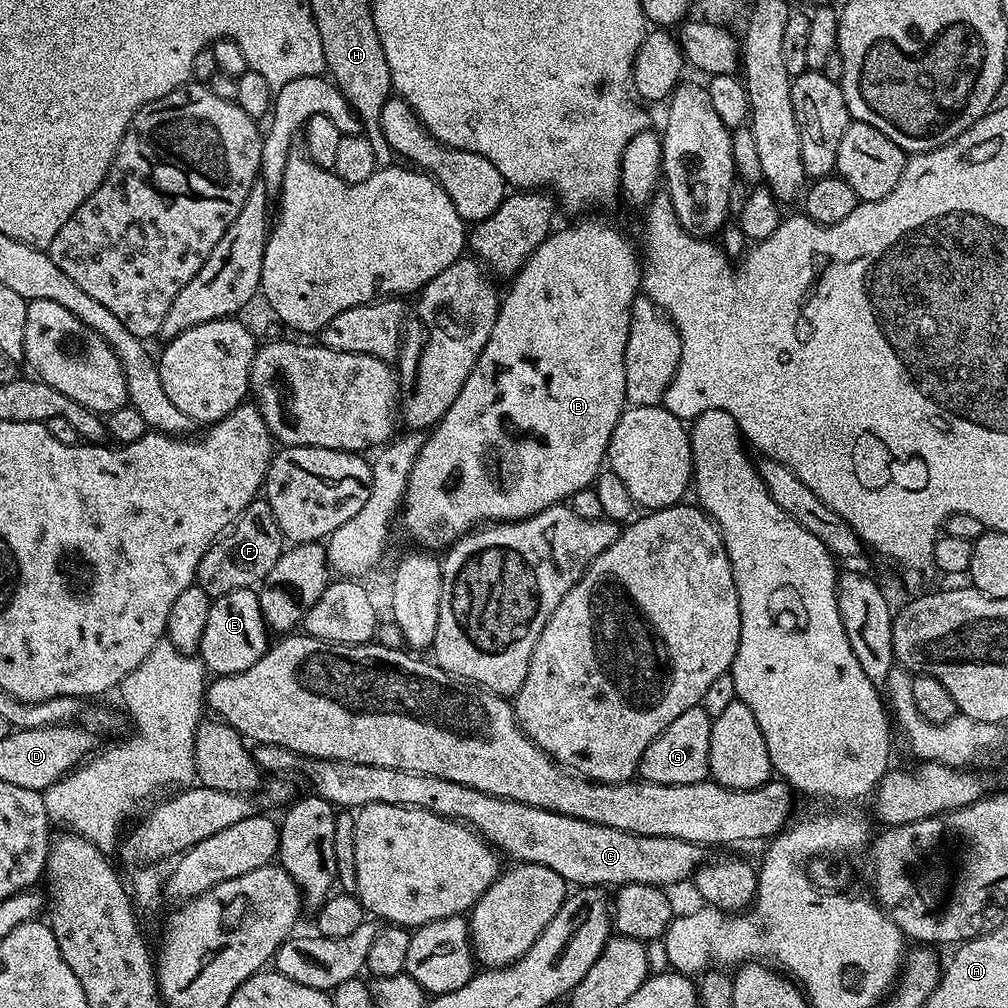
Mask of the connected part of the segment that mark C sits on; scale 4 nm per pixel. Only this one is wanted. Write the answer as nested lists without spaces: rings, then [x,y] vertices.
[[[262,744],[255,749],[256,763],[268,774],[292,774],[304,772],[312,783],[311,791],[334,805],[337,809],[359,810],[371,804],[389,804],[403,808],[430,810],[447,820],[458,820],[467,824],[474,832],[479,832],[497,853],[506,855],[512,862],[541,864],[550,866],[569,885],[595,888],[597,886],[619,886],[622,884],[653,884],[656,888],[671,889],[671,884],[680,884],[684,879],[695,877],[697,868],[705,863],[705,849],[694,842],[682,838],[662,838],[661,836],[639,836],[626,830],[586,822],[566,814],[551,812],[545,808],[535,808],[522,802],[498,798],[458,782],[446,782],[446,778],[434,778],[434,774],[418,774],[418,770],[398,770],[394,766],[374,766],[373,764],[351,764],[345,760],[317,760],[299,756],[297,752],[286,750],[277,744]]]

